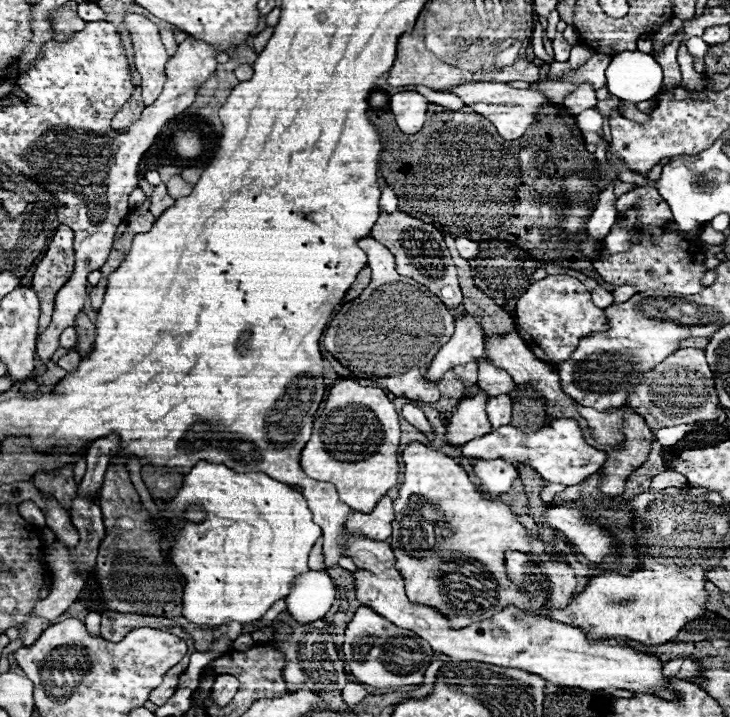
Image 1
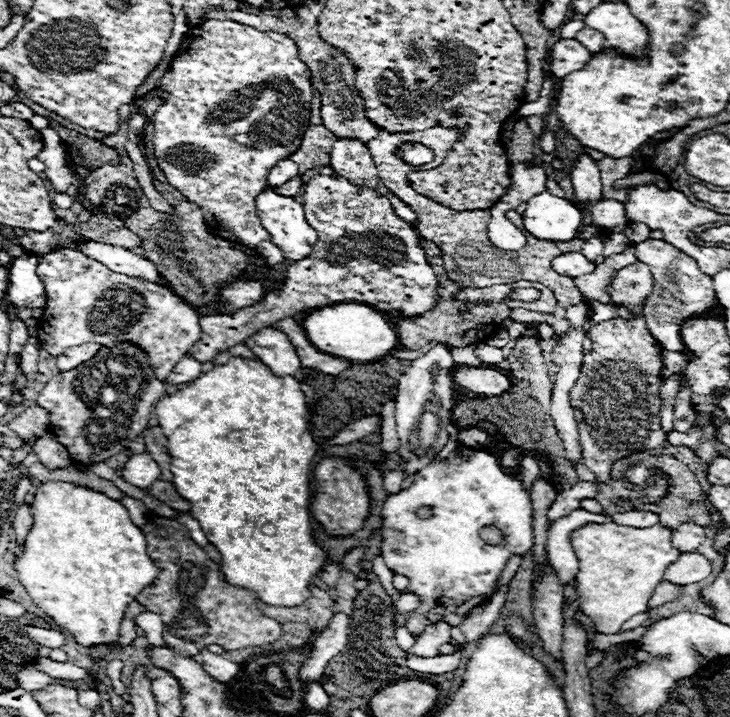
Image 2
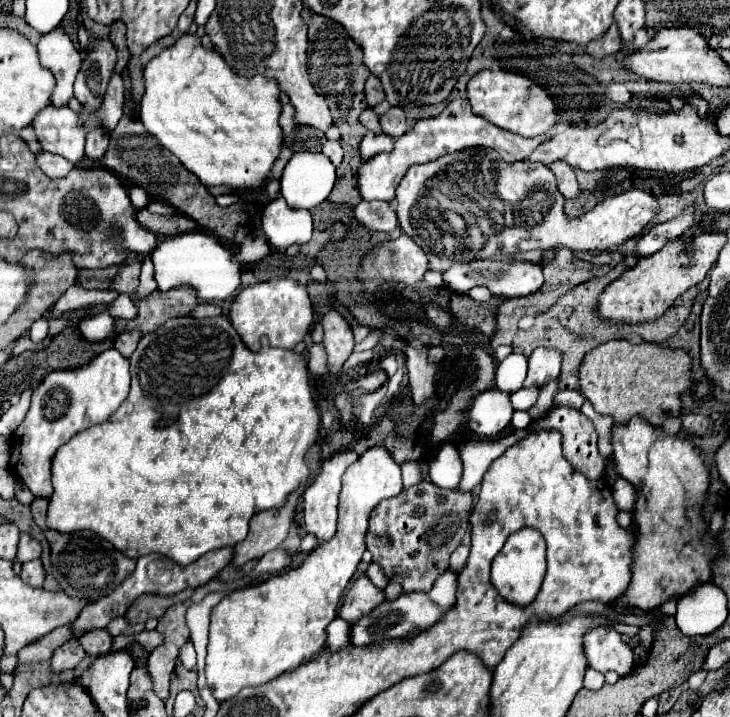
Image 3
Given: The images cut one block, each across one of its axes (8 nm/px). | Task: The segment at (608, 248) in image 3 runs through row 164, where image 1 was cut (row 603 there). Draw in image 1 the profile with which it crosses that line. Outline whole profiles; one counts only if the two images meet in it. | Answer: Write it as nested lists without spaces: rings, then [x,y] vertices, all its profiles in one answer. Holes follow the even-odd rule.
[[[412,442],[404,448],[402,458],[406,470],[398,498],[394,500],[394,522],[388,542],[396,556],[396,568],[406,580],[410,602],[436,608],[448,618],[450,628],[466,628],[482,622],[506,606],[540,614],[548,596],[546,590],[536,592],[536,600],[528,598],[508,580],[506,572],[504,556],[508,550],[524,552],[540,566],[540,558],[532,550],[534,536],[520,524],[520,516],[508,504],[480,492],[464,468],[438,450]],[[468,564],[474,566],[474,572],[452,572],[452,568]]]

